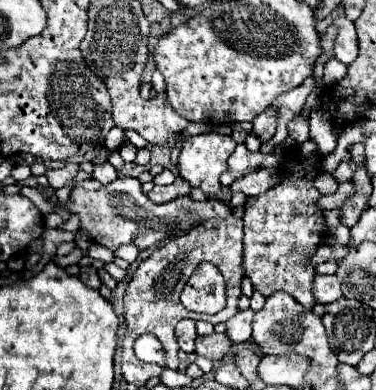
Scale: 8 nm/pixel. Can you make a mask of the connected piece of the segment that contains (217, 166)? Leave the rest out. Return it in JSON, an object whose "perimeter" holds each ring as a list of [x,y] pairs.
{"perimeter":[[[216,132],[190,136],[184,140],[178,156],[178,174],[188,180],[192,188],[216,196],[222,190],[220,174],[228,168],[228,156],[234,148],[234,138]]]}

